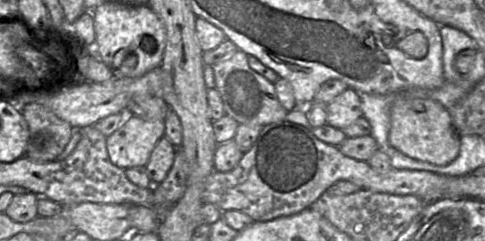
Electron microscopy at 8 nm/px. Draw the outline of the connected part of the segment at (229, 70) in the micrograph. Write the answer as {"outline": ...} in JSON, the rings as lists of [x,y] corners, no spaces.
{"outline":[[[238,50],[230,58],[213,65],[215,88],[220,93],[225,114],[239,124],[265,126],[285,120],[288,111],[279,102],[274,83],[254,71],[248,64],[248,54]]]}

